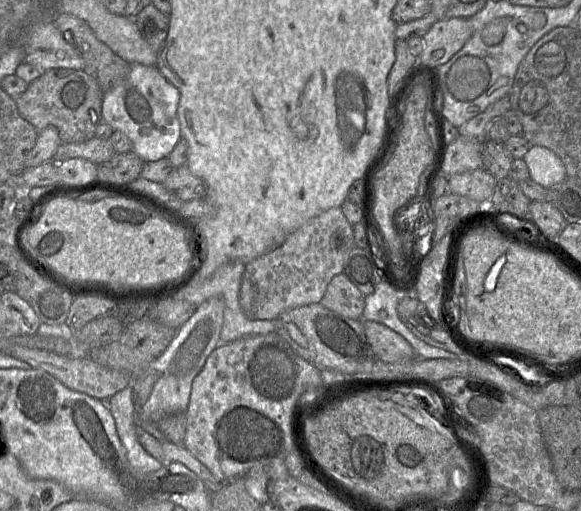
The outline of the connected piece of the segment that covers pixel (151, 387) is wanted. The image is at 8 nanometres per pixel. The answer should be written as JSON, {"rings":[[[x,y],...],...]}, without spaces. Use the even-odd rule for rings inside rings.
{"rings":[[[211,297],[198,305],[193,315],[181,325],[168,347],[142,371],[132,376],[131,388],[136,412],[136,426],[139,421],[159,421],[163,417],[184,413],[190,398],[191,385],[195,376],[201,371],[208,356],[219,345],[224,316],[224,301],[221,297]]]}

